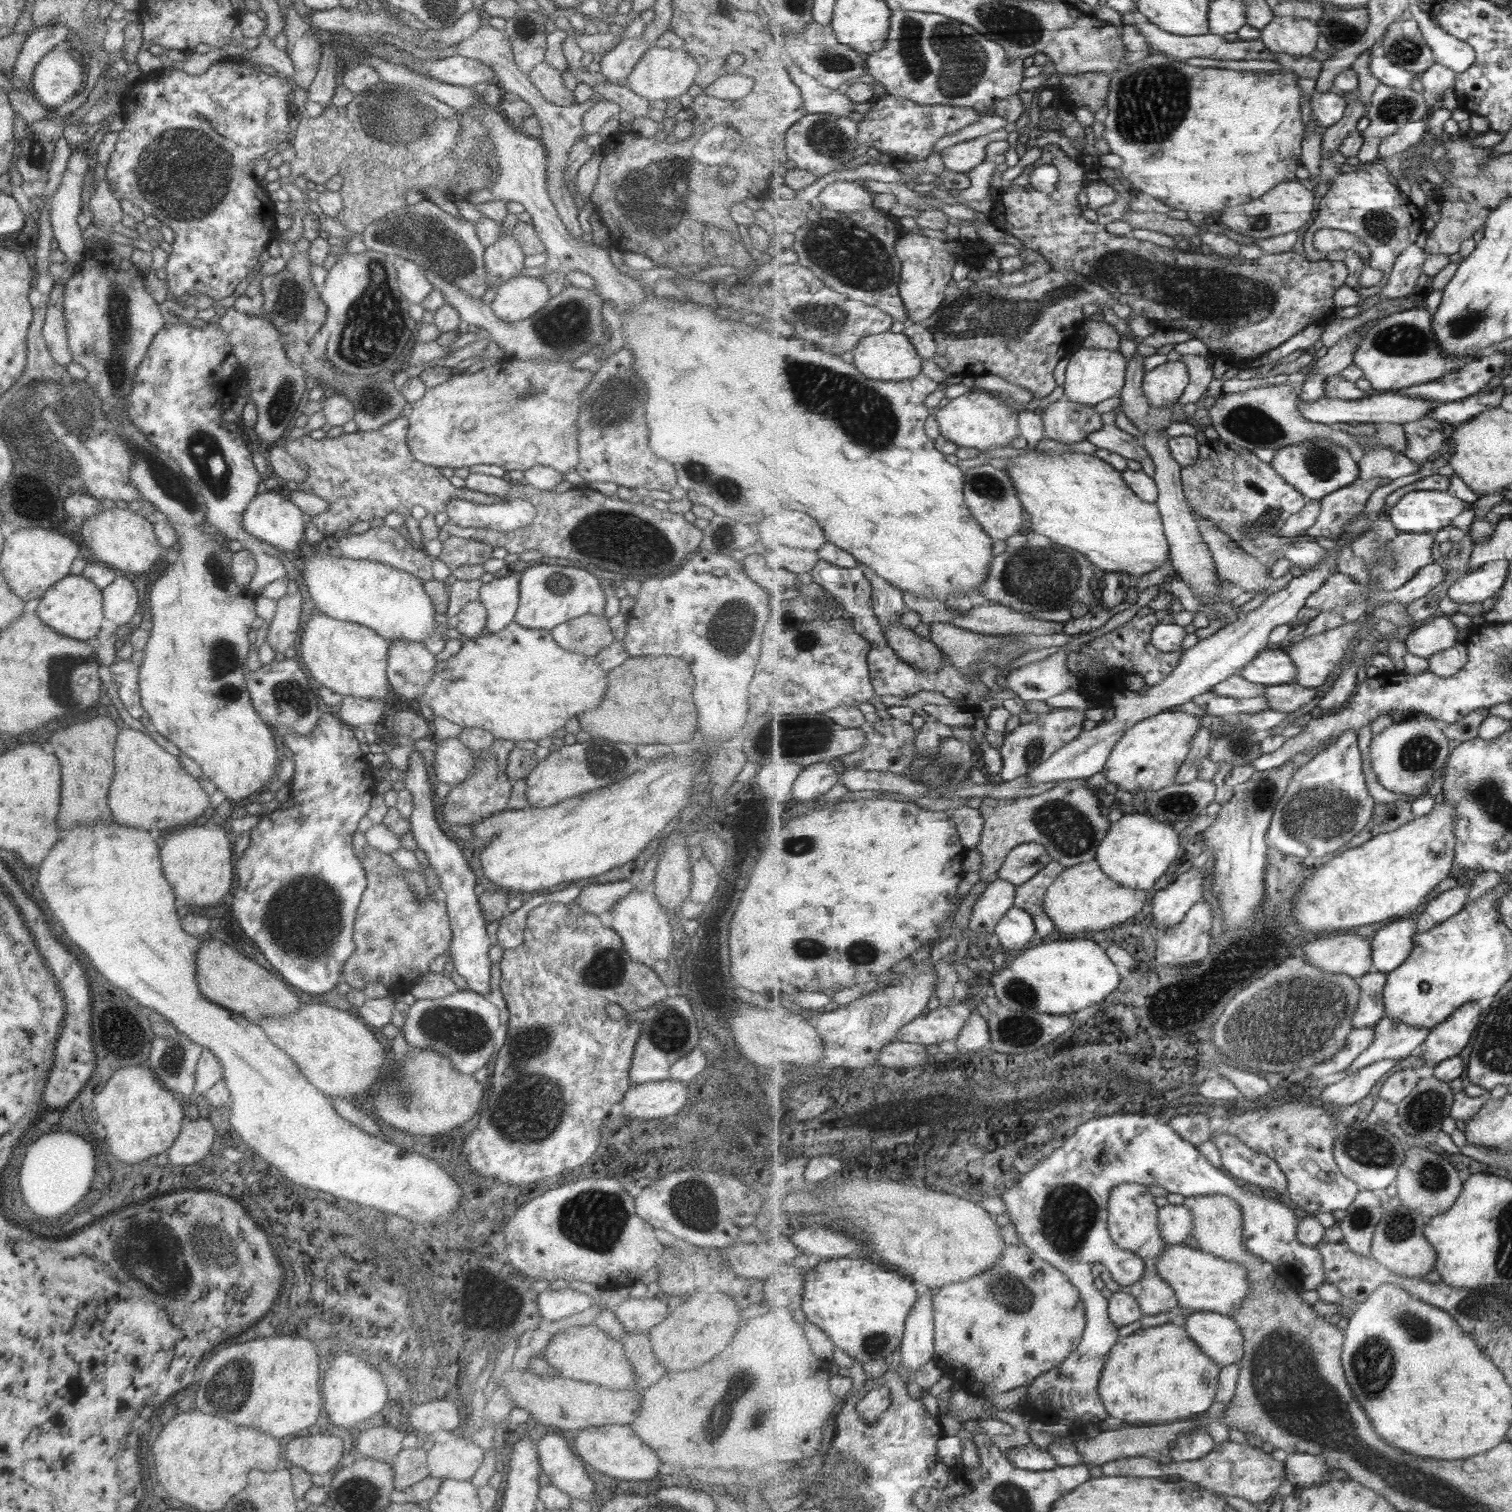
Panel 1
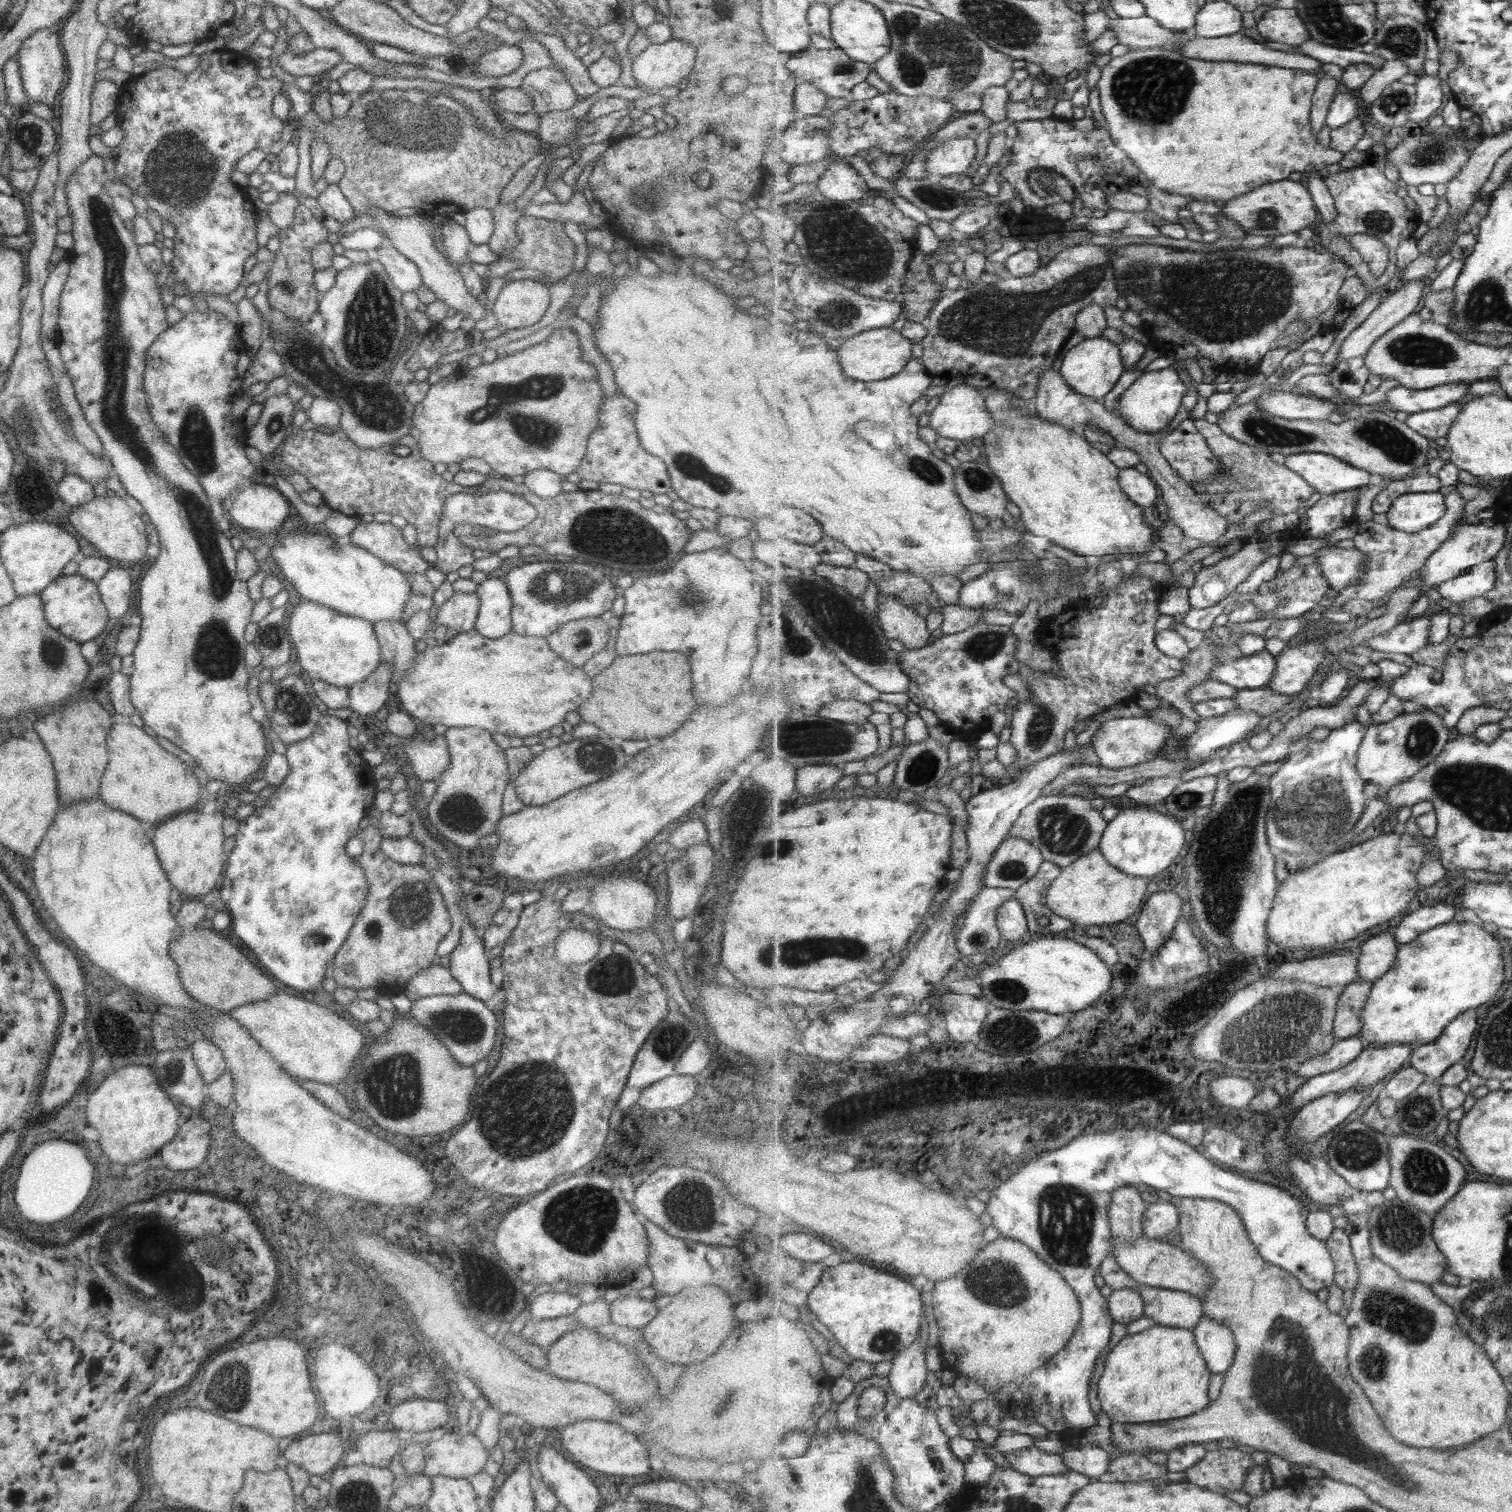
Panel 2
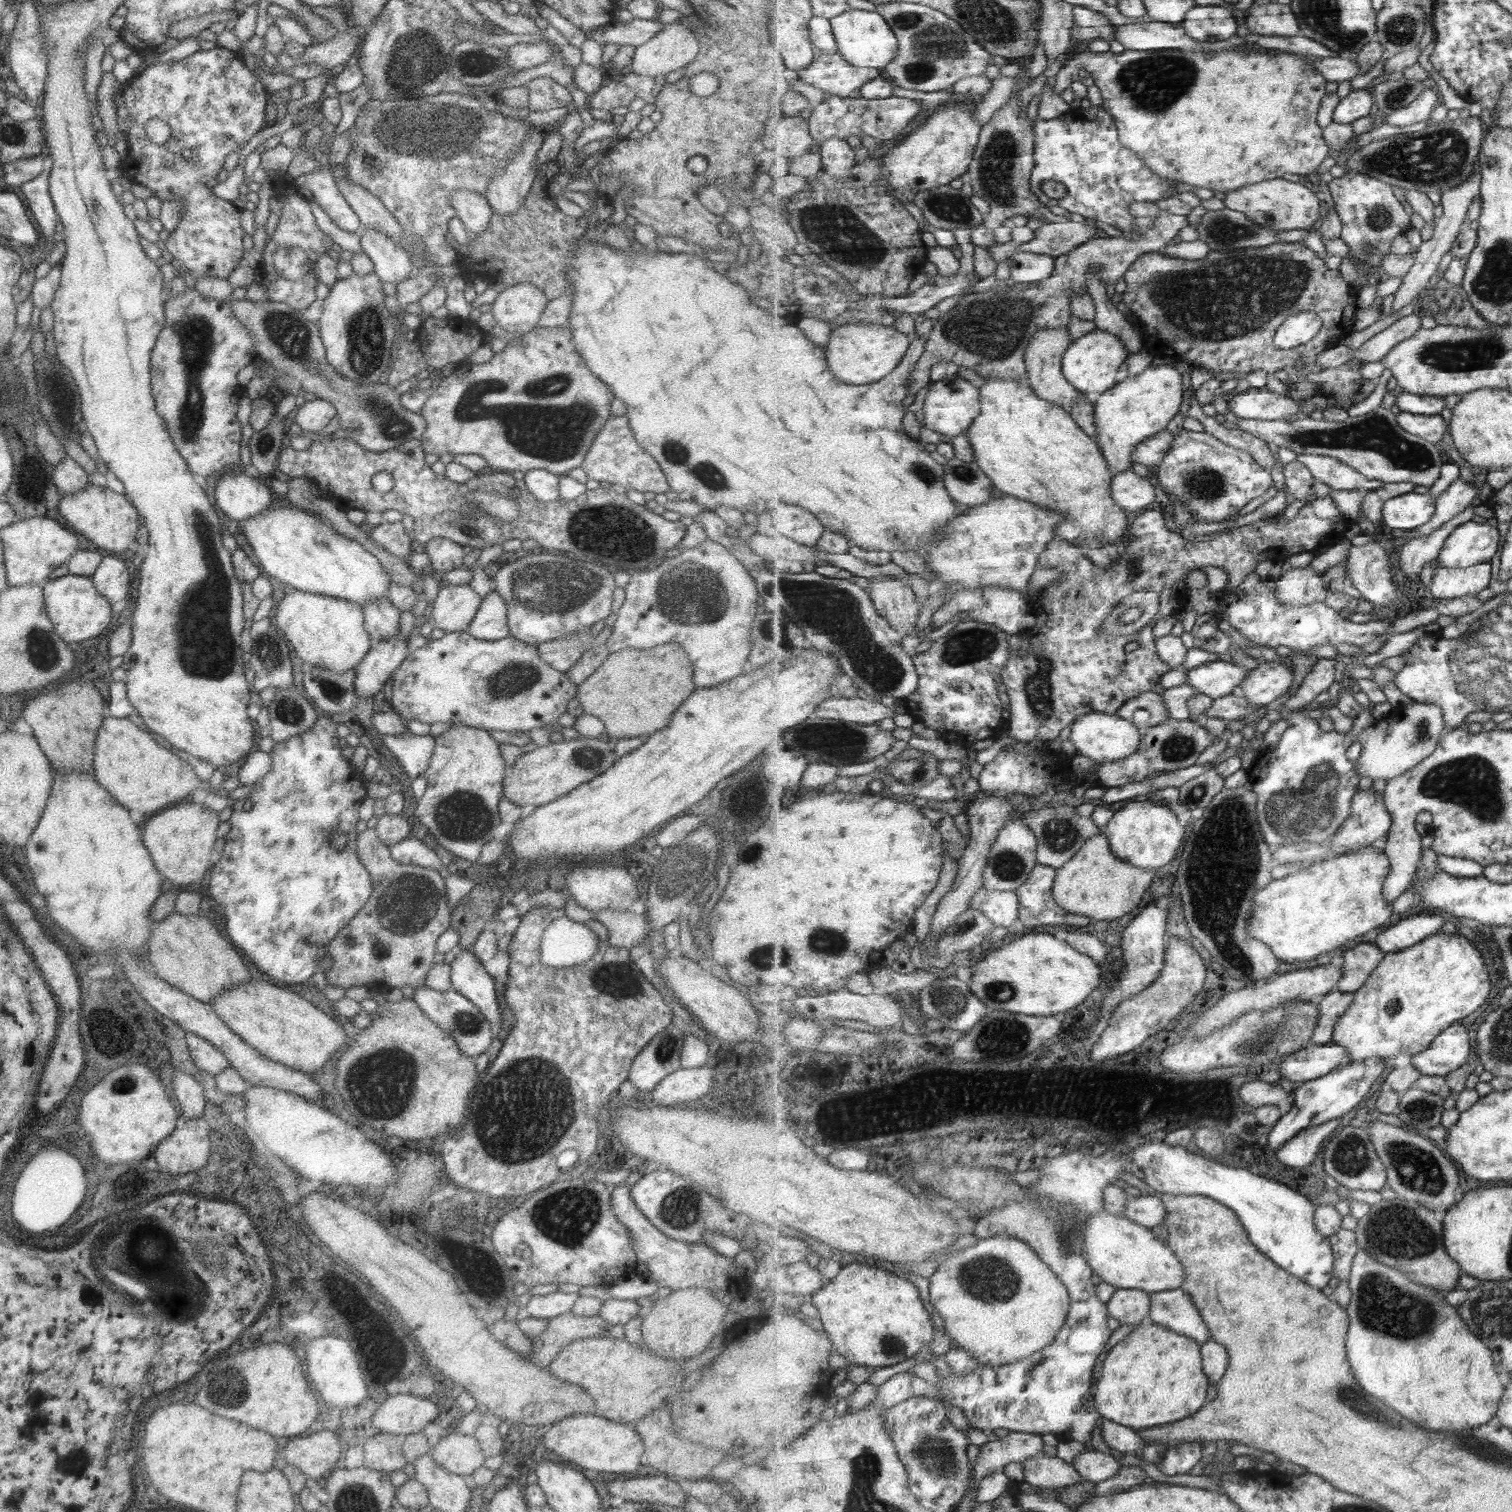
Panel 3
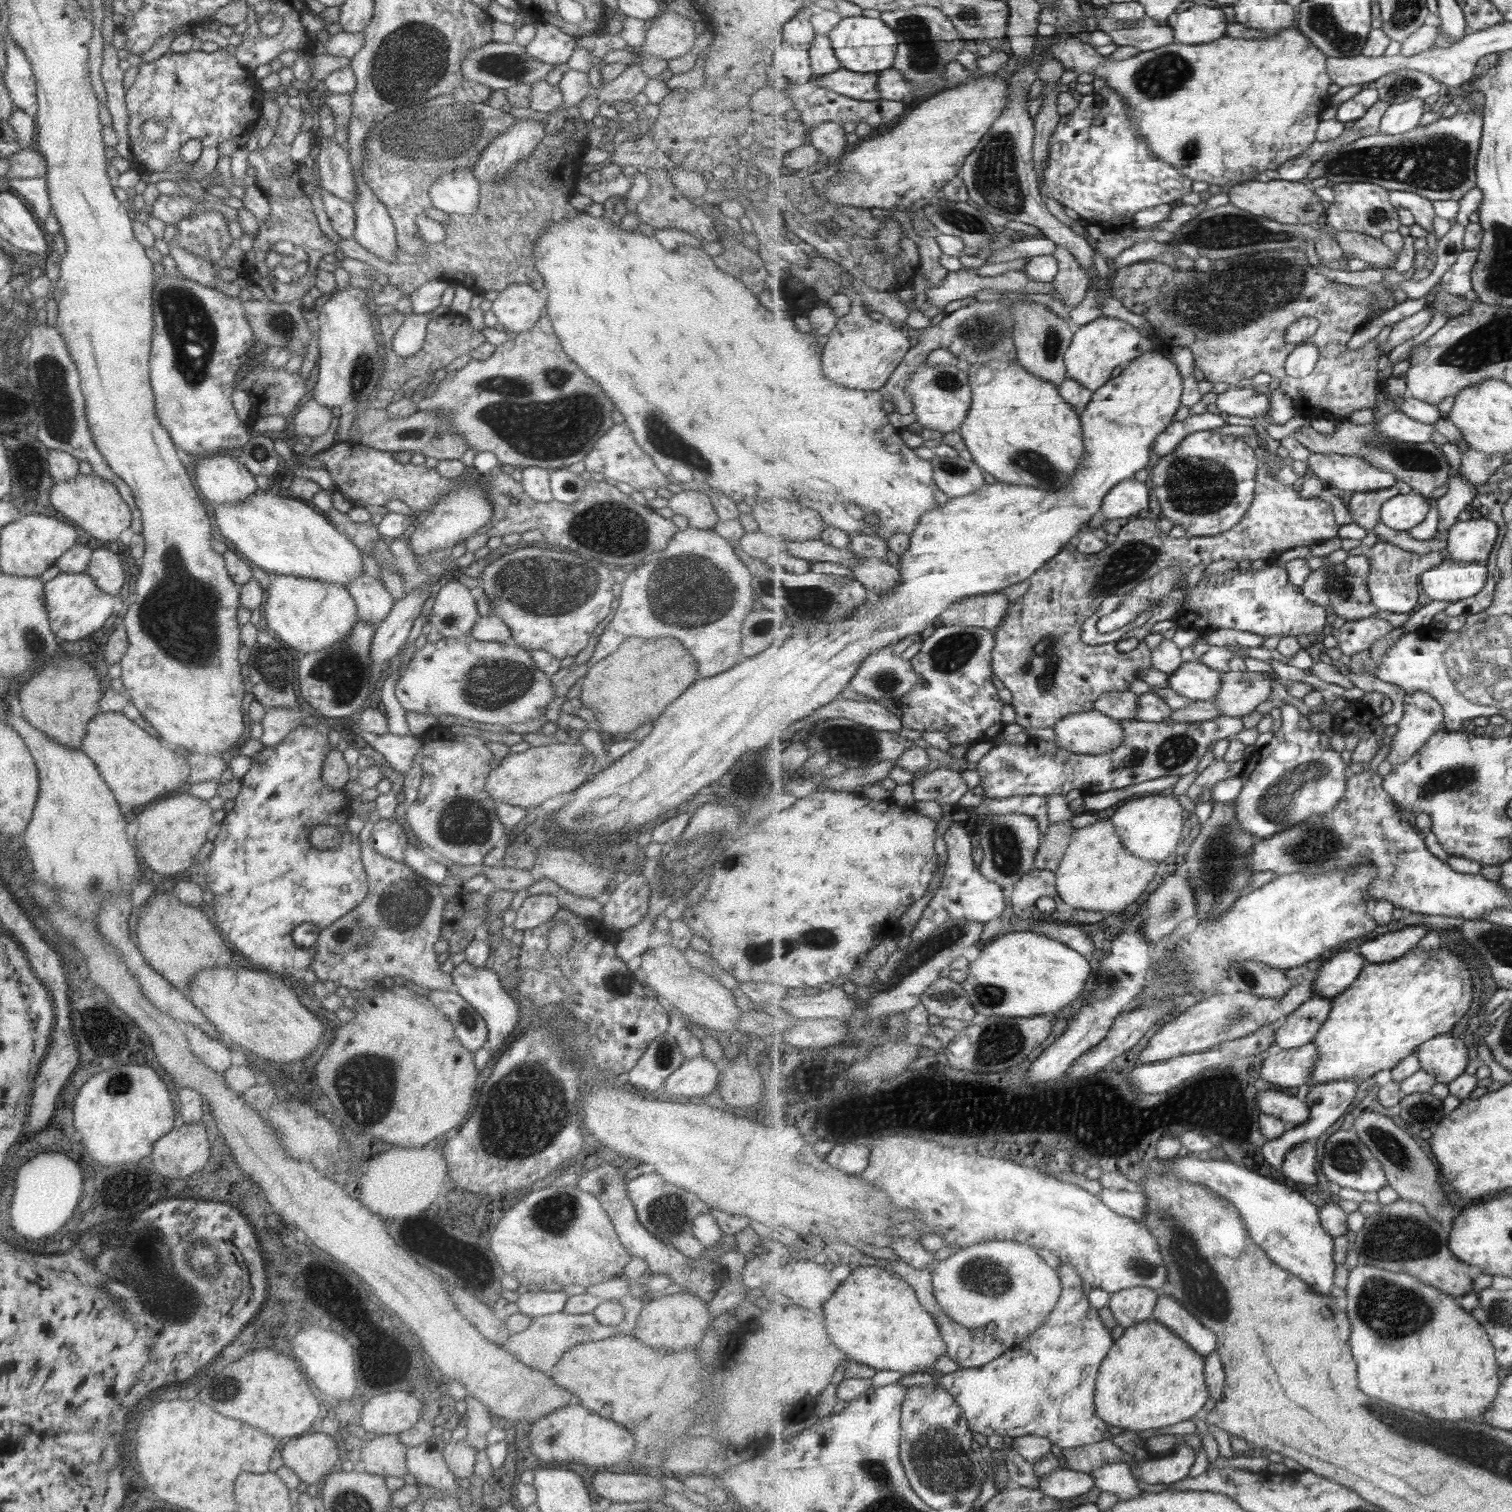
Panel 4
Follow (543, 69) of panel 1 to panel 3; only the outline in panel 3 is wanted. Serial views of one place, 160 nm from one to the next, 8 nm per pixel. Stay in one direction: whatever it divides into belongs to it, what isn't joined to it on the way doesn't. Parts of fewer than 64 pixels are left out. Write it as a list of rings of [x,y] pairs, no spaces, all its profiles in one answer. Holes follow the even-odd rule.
[[[546,77],[533,78],[527,82],[528,107],[531,112],[541,112],[559,108],[561,106],[570,107],[572,98],[567,88],[555,83]]]

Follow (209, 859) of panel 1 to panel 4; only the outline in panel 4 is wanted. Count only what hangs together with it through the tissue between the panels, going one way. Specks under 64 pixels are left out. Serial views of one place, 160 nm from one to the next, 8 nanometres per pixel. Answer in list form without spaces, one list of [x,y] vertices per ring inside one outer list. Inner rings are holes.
[[[184,790],[152,802],[135,818],[137,833],[133,840],[136,856],[161,876],[185,875],[185,870],[191,866],[192,861],[198,860],[197,851],[206,841],[205,834],[213,824],[211,814],[207,801],[199,800]]]

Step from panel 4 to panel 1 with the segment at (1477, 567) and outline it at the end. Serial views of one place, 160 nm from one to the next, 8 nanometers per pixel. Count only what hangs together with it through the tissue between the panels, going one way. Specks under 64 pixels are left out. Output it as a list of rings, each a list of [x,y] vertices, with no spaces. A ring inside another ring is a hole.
[[[1498,560],[1492,563],[1485,563],[1476,571],[1471,571],[1464,576],[1459,582],[1453,584],[1449,589],[1448,597],[1458,603],[1463,609],[1467,609],[1474,603],[1485,602],[1491,596],[1497,596],[1504,589],[1509,574],[1509,561]]]

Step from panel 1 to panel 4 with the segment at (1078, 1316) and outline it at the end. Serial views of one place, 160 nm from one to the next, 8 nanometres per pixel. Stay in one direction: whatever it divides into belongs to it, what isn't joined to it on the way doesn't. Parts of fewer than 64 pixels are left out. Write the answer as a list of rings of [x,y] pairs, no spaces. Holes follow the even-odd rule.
[[[993,1240],[959,1249],[933,1267],[932,1277],[935,1300],[955,1322],[971,1330],[994,1325],[994,1338],[1008,1350],[1017,1348],[1048,1321],[1063,1291],[1060,1272],[1049,1266],[1035,1248],[1013,1240]]]

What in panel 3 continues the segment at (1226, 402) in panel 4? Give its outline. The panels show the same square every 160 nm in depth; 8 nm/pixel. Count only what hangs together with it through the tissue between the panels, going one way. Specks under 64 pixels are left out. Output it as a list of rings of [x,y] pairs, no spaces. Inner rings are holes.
[[[1266,386],[1249,388],[1237,393],[1228,402],[1228,407],[1237,418],[1261,421],[1279,421],[1301,412],[1301,404],[1293,397],[1273,392]]]

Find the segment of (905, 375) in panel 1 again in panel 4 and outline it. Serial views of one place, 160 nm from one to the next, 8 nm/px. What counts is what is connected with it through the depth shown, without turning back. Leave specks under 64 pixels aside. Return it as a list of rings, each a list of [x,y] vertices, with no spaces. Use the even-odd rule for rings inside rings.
[[[845,272],[841,273],[843,273],[843,278],[839,274],[841,293],[845,294],[848,300],[850,300],[850,307],[848,313],[837,321],[836,327],[828,335],[828,341],[823,347],[822,367],[824,368],[824,375],[831,380],[837,381],[840,385],[845,385],[847,388],[864,391],[883,390],[891,375],[904,362],[905,357],[913,347],[912,340],[903,327],[900,328],[891,323],[884,323],[882,320],[873,320],[863,307],[863,298],[861,298],[860,294],[858,294],[857,290],[851,284],[852,277],[847,274],[845,276]]]

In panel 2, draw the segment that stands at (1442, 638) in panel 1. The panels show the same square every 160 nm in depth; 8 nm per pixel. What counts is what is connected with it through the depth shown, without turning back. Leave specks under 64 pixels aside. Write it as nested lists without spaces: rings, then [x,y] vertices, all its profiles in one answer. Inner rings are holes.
[[[1417,617],[1400,622],[1389,632],[1366,640],[1365,650],[1407,654],[1419,652],[1430,645],[1431,619]]]

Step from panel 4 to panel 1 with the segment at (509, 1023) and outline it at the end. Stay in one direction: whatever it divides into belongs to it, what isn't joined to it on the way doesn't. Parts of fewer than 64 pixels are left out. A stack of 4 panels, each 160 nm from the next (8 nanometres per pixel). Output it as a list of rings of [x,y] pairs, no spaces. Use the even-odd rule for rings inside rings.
[[[413,750],[409,755],[409,764],[407,768],[404,770],[403,774],[400,774],[403,781],[403,789],[407,790],[412,798],[411,814],[408,816],[407,820],[410,824],[410,831],[411,834],[413,834],[417,848],[424,851],[431,866],[430,869],[437,877],[439,896],[445,904],[446,914],[448,915],[448,925],[450,928],[450,944],[448,945],[449,960],[451,960],[453,970],[460,977],[463,977],[465,984],[467,984],[467,990],[486,996],[489,992],[488,982],[490,979],[490,966],[492,965],[487,956],[487,952],[493,942],[491,941],[490,929],[484,922],[479,904],[477,904],[477,896],[475,896],[475,892],[473,892],[475,882],[477,881],[475,880],[477,874],[467,866],[467,860],[463,858],[463,854],[461,854],[461,850],[455,841],[449,839],[438,826],[439,821],[433,811],[433,802],[431,801],[434,794],[431,792],[431,784],[427,781],[427,772],[425,771],[426,767],[429,766],[428,755],[421,755],[416,750]]]

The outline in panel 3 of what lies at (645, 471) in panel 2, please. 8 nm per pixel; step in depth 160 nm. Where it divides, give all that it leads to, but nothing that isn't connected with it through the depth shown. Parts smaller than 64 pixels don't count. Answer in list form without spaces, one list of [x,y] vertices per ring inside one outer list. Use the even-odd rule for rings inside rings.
[[[625,415],[611,416],[603,424],[603,428],[591,440],[580,468],[587,476],[587,479],[599,484],[608,483],[627,491],[651,492],[654,495],[668,492],[668,485],[663,472],[661,472],[657,462],[635,443]]]

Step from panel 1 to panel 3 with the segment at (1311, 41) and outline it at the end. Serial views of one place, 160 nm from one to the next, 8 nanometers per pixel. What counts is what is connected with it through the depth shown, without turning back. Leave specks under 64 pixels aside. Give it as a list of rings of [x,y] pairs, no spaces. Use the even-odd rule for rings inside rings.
[[[1265,14],[1265,16],[1246,16],[1246,26],[1250,32],[1263,36],[1297,36],[1301,34],[1300,20],[1295,14]]]

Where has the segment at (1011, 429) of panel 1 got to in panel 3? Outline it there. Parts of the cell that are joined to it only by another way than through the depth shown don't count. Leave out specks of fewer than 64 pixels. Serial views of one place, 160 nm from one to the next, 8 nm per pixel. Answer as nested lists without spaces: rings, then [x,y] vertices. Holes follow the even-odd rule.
[[[957,375],[933,381],[923,402],[922,411],[924,412],[922,426],[952,438],[966,434],[981,415],[980,388]]]

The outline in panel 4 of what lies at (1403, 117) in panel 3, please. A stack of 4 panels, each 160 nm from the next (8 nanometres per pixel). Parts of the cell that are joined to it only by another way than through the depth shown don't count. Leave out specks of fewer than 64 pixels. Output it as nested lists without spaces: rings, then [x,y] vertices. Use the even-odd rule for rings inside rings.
[[[1412,98],[1405,102],[1392,104],[1384,114],[1380,132],[1395,136],[1417,128],[1425,114],[1425,100]]]

